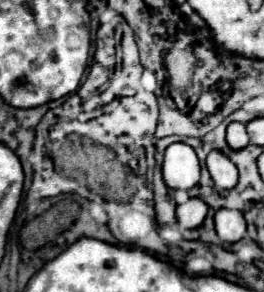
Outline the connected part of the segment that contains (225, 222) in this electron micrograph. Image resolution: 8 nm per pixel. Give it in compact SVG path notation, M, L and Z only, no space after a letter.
M220 209L214 215L214 223L216 223L218 237L226 243L236 243L246 233L246 219L242 217L242 213L234 209Z

